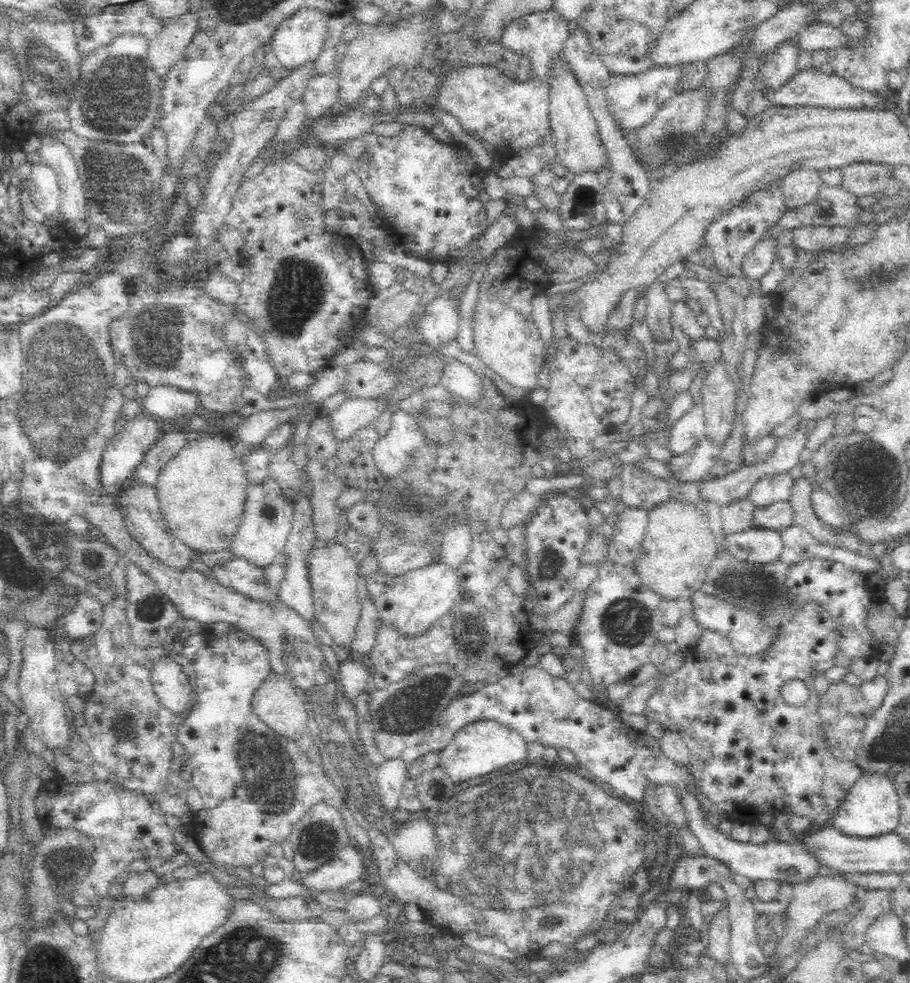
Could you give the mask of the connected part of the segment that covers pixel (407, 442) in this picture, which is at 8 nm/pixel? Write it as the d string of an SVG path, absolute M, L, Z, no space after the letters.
M395 411L388 432L372 449L375 464L383 475L394 475L408 462L410 450L420 444L422 430L416 424L417 414Z

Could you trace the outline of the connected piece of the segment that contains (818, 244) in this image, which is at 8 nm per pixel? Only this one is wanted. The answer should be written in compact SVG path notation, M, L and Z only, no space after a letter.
M803 226L791 230L795 252L820 252L835 248L849 240L850 226Z

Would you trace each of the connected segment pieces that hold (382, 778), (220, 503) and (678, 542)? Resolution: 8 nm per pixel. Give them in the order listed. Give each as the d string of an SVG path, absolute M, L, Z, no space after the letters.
M401 757L375 766L377 795L388 811L398 808L404 781L408 778L407 763Z
M227 436L194 438L160 470L155 489L163 519L193 552L228 549L240 524L248 482L234 450L241 449Z
M662 501L649 511L645 538L641 556L635 563L644 586L664 599L690 600L702 588L706 572L717 556L714 532L703 510L690 502Z

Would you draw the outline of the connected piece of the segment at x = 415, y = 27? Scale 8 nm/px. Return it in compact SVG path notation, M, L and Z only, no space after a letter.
M428 13L414 17L407 25L397 26L395 29L358 22L358 35L347 45L346 54L340 63L339 92L336 102L348 111L356 109L370 93L371 84L377 77L383 76L388 68L399 63L408 67L418 64L424 42L432 37L424 35L424 29L422 29L422 22L426 18L428 18Z

